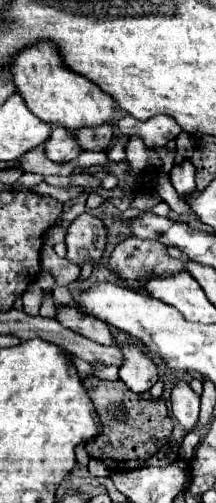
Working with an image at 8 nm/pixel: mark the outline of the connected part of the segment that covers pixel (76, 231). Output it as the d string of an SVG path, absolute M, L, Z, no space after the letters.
M82 213L70 223L64 243L68 247L66 259L70 263L76 263L78 267L92 263L98 267L106 249L106 227L98 217Z

